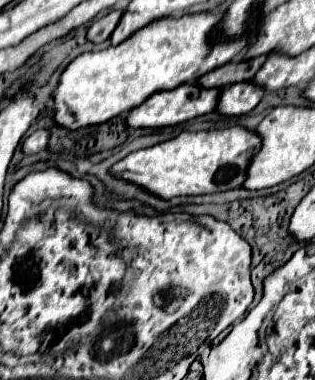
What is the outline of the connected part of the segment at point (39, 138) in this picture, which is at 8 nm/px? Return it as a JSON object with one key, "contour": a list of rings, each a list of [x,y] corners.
{"contour":[[[41,128],[37,132],[33,132],[25,142],[23,142],[23,152],[25,154],[37,154],[41,150],[47,148],[47,142],[49,142],[49,130],[47,128]]]}

